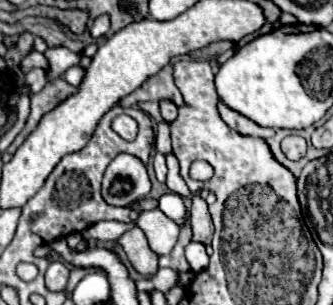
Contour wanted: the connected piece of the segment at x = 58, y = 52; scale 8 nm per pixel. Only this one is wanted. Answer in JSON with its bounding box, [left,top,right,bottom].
[43,47,81,79]

